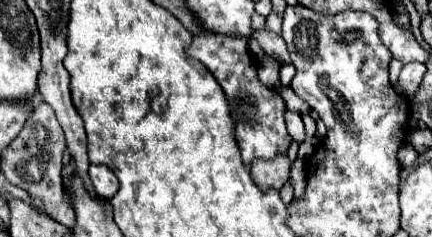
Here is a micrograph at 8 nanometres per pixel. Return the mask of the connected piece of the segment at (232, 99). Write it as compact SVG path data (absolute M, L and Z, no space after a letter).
M192 34L192 44L186 48L186 52L200 60L216 78L216 82L222 86L226 100L230 104L230 116L234 120L234 138L238 142L238 148L242 150L242 162L250 164L254 158L266 158L272 160L278 154L286 154L288 146L292 144L292 138L286 132L284 124L284 112L286 104L282 96L264 86L258 80L256 74L256 58L248 50L248 38L246 36L222 36L222 34Z

